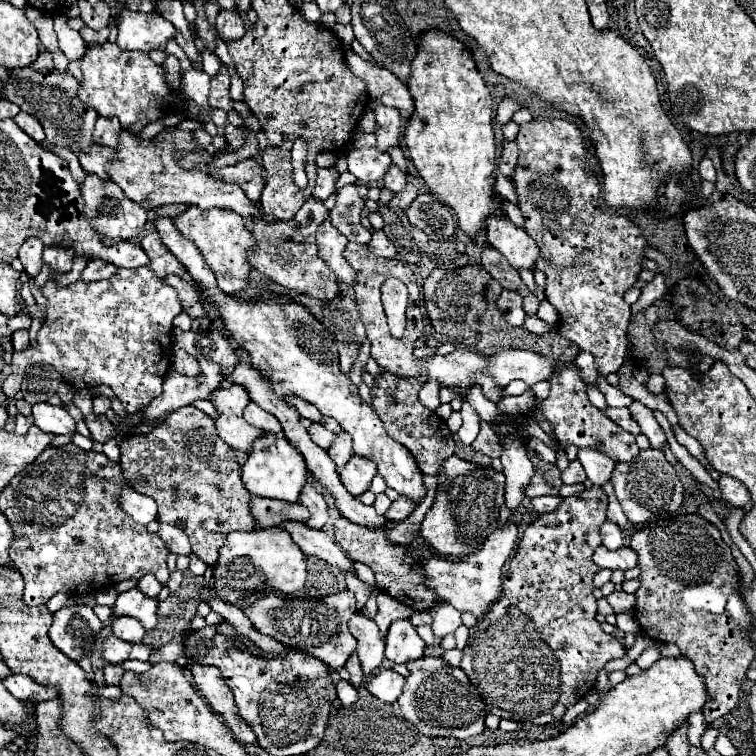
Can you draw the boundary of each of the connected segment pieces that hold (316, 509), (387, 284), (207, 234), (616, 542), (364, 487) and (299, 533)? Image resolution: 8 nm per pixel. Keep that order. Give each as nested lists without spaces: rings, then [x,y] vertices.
[[[306,481],[306,485],[302,487],[298,503],[308,507],[312,517],[318,519],[316,525],[324,527],[328,523],[328,517],[330,517],[330,513],[328,513],[330,511],[330,499],[320,491],[320,487],[316,487],[314,481]]]
[[[394,277],[384,281],[382,285],[382,303],[384,303],[384,311],[388,317],[388,325],[390,325],[390,333],[394,337],[400,337],[404,333],[404,325],[406,325],[406,305],[408,305],[408,291],[406,285],[402,281],[396,281]]]
[[[188,207],[182,215],[174,217],[174,221],[176,221],[176,227],[180,229],[180,233],[196,243],[196,247],[200,249],[202,257],[206,259],[208,267],[216,275],[218,287],[222,291],[226,291],[228,295],[234,295],[238,291],[248,289],[252,265],[248,263],[246,253],[250,249],[254,249],[256,239],[244,227],[244,219],[238,213],[232,213],[230,209],[208,209],[208,211],[204,211],[200,207]]]
[[[604,521],[604,525],[600,525],[600,535],[602,535],[602,545],[606,545],[608,549],[620,549],[620,545],[624,545],[622,529],[612,521]]]
[[[352,455],[348,465],[344,465],[344,469],[340,469],[340,479],[342,479],[346,491],[356,497],[362,495],[364,491],[368,491],[374,475],[376,475],[376,463],[370,461],[368,457],[358,457],[358,455]]]
[[[286,521],[280,525],[280,529],[286,529],[292,535],[296,545],[306,553],[306,557],[314,555],[318,559],[324,559],[326,563],[332,563],[334,567],[338,567],[342,571],[354,571],[352,561],[344,555],[340,545],[336,545],[336,541],[330,535],[326,535],[324,531],[310,529],[296,521]]]

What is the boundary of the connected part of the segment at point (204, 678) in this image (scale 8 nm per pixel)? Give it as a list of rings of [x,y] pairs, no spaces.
[[[186,661],[184,667],[190,669],[190,673],[194,675],[194,683],[200,689],[200,695],[204,695],[208,705],[214,709],[214,713],[218,713],[224,719],[224,723],[230,727],[232,735],[240,743],[256,745],[256,735],[252,733],[250,725],[238,715],[238,707],[234,703],[232,691],[224,683],[222,673],[216,667],[200,665],[194,661]]]

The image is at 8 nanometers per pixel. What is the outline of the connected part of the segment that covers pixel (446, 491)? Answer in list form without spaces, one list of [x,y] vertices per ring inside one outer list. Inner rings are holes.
[[[452,455],[440,467],[436,499],[420,525],[420,535],[436,549],[440,557],[466,559],[468,553],[478,551],[486,537],[498,527],[498,513],[502,505],[504,473]]]

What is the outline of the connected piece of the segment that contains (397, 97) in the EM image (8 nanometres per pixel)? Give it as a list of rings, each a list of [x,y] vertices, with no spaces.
[[[346,49],[346,61],[350,71],[368,85],[368,95],[372,99],[378,99],[380,103],[396,107],[408,115],[414,111],[414,101],[406,83],[392,75],[388,69],[360,59],[352,49]]]

